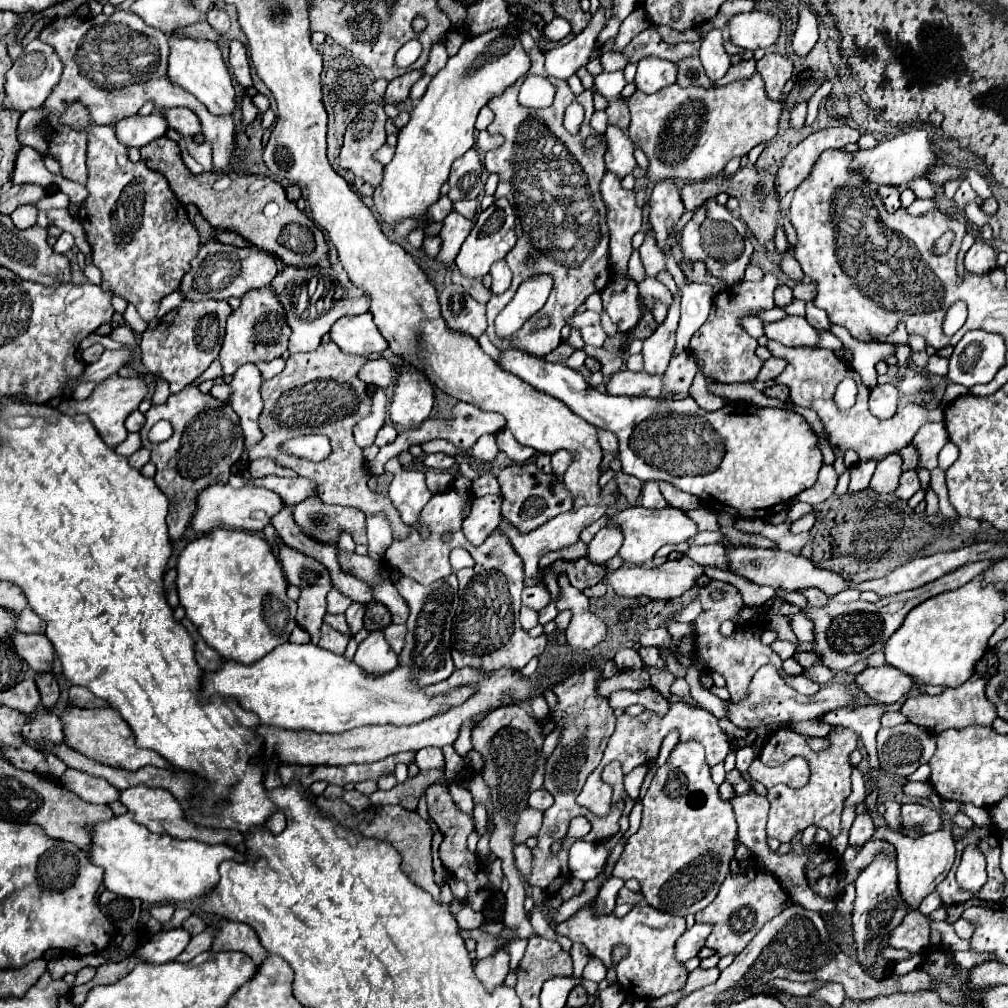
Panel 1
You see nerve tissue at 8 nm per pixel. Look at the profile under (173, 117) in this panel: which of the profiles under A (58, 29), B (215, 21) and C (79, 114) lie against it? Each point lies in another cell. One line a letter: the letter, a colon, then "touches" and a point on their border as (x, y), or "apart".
A: touches (191, 111)
B: apart
C: apart

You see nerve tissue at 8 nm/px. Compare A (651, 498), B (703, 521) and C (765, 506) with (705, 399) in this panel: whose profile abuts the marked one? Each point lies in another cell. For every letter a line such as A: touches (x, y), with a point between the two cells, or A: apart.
A: apart
B: apart
C: touches (705, 408)

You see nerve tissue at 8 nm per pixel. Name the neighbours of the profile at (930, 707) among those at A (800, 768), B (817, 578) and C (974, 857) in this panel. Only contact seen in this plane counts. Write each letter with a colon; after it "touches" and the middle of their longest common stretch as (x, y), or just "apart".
A: apart
B: apart
C: apart

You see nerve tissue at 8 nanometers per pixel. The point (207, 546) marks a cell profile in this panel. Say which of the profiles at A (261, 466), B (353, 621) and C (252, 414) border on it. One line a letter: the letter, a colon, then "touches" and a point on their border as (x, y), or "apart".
A: apart
B: apart
C: apart

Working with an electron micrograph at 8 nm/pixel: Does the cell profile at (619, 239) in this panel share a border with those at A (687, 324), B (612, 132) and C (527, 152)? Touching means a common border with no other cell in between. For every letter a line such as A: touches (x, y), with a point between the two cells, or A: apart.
A: apart
B: touches (613, 173)
C: touches (606, 220)

